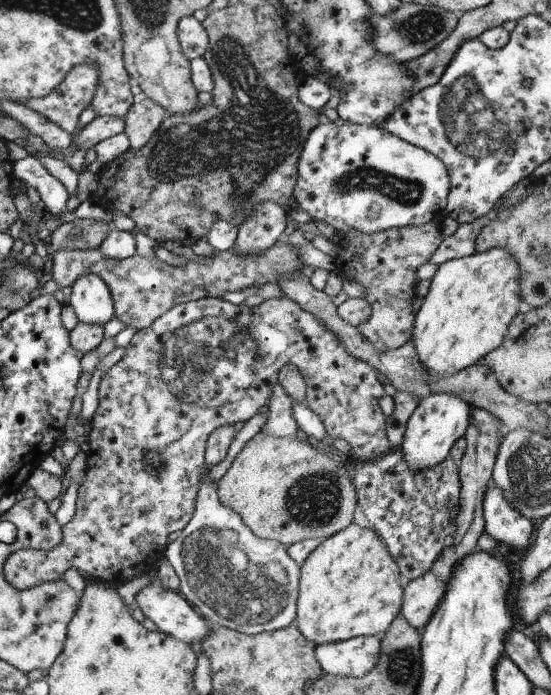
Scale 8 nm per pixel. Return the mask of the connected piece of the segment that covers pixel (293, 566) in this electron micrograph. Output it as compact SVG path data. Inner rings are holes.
M208 471L201 480L200 492L192 520L180 536L170 543L164 557L172 564L180 579L179 593L210 622L235 631L255 635L290 626L297 616L299 578L301 567L288 556L287 545L272 539L258 538L230 508L225 507L218 497L217 484L210 482Z

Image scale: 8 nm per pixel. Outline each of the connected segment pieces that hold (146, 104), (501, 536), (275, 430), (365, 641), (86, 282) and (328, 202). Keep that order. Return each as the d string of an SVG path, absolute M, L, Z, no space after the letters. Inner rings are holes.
M140 97L123 120L125 124L123 132L128 137L130 148L140 150L148 144L167 117L165 107L158 106L158 103L152 102L148 97Z
M490 483L487 487L482 501L485 533L494 542L507 546L510 552L522 554L531 545L532 522L518 514L504 496L498 486Z
M276 383L273 386L273 393L269 401L269 412L266 424L262 426L262 432L273 437L295 438L296 432L298 432L298 424L294 419L294 412L292 412L292 398L286 394L282 386Z
M381 636L354 637L344 642L316 645L315 656L325 674L360 678L380 658Z
M84 274L71 287L72 295L68 303L74 308L79 322L104 326L115 316L110 288L98 274Z
M346 121L319 124L308 135L296 166L298 180L294 186L292 201L309 214L312 220L332 226L336 232L348 234L352 229L362 234L376 234L392 228L420 226L439 220L445 212L450 190L446 166L430 152L400 140L391 132L377 126L364 126ZM372 204L380 204L384 210L378 220L368 218Z

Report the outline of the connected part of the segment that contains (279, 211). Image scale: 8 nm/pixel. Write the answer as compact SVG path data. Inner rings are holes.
M263 202L240 226L234 248L244 254L262 254L274 246L286 228L288 212L274 202Z

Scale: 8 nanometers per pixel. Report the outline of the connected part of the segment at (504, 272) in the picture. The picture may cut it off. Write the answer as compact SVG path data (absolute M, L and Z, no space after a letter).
M494 246L441 264L413 324L414 348L424 370L430 376L452 376L498 348L510 323L522 310L521 290L519 260L506 246Z

